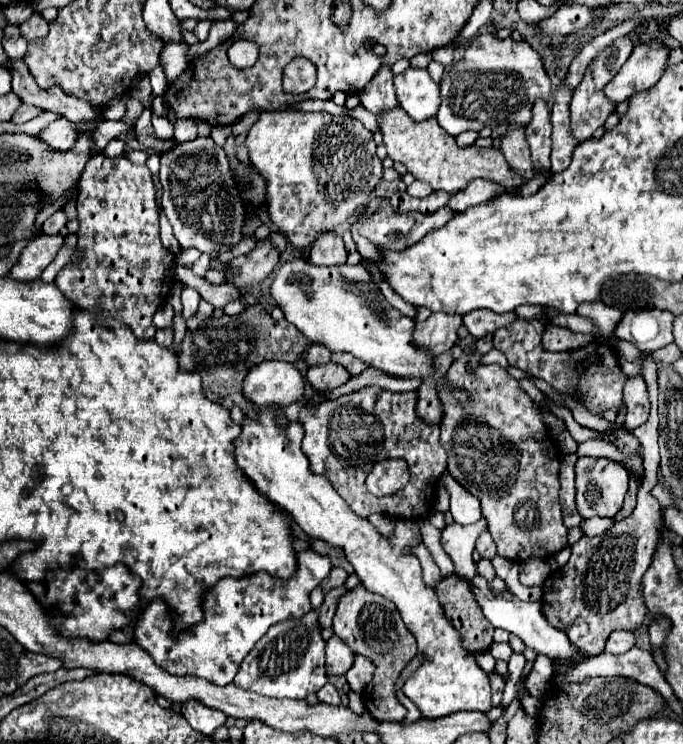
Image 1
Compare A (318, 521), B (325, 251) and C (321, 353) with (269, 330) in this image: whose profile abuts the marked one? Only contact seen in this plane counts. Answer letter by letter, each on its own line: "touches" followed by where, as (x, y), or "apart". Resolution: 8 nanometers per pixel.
A: touches (253, 419)
B: apart
C: touches (305, 350)

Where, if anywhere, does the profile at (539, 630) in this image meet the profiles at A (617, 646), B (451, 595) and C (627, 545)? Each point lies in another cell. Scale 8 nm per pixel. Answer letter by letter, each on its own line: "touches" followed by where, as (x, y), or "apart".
A: apart
B: touches (478, 605)
C: touches (558, 628)

